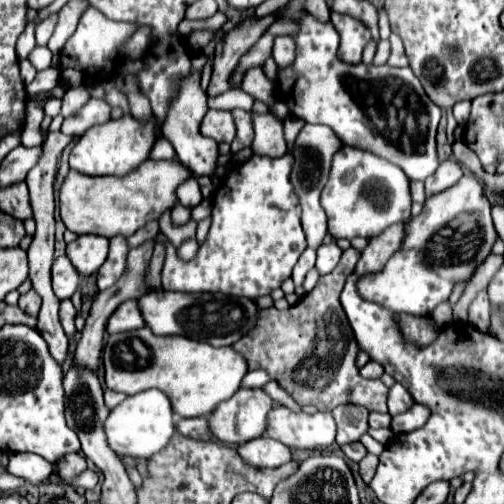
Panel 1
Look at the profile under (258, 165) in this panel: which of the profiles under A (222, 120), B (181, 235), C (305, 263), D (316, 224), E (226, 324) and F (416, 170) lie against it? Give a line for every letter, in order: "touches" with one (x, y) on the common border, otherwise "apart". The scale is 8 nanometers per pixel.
A: apart
B: touches (168, 240)
C: touches (297, 259)
D: touches (297, 198)
E: touches (208, 291)
F: apart

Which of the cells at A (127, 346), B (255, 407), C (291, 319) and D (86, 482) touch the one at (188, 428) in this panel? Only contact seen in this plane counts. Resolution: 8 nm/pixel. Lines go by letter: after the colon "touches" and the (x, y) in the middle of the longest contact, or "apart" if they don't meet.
A: touches (192, 417)
B: touches (208, 428)
C: apart
D: apart

